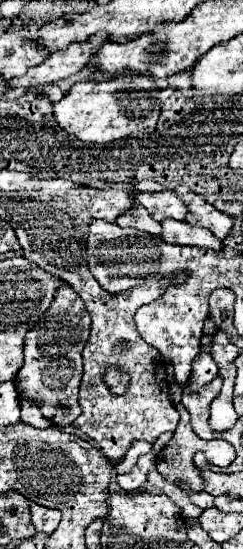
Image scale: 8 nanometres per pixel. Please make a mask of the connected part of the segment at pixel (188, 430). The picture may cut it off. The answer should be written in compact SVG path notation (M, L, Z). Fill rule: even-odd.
M179 404L177 406L179 410L179 424L177 424L177 430L173 432L173 438L169 440L169 444L157 454L157 470L159 474L173 482L173 484L187 484L189 490L193 492L201 492L201 476L199 476L199 470L197 466L193 464L193 456L195 452L205 452L205 450L211 450L209 442L201 440L191 424L189 424L189 412Z

